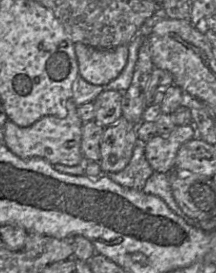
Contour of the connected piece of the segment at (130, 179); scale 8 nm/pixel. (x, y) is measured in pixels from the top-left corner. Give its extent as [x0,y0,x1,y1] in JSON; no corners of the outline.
[103,142,154,191]

